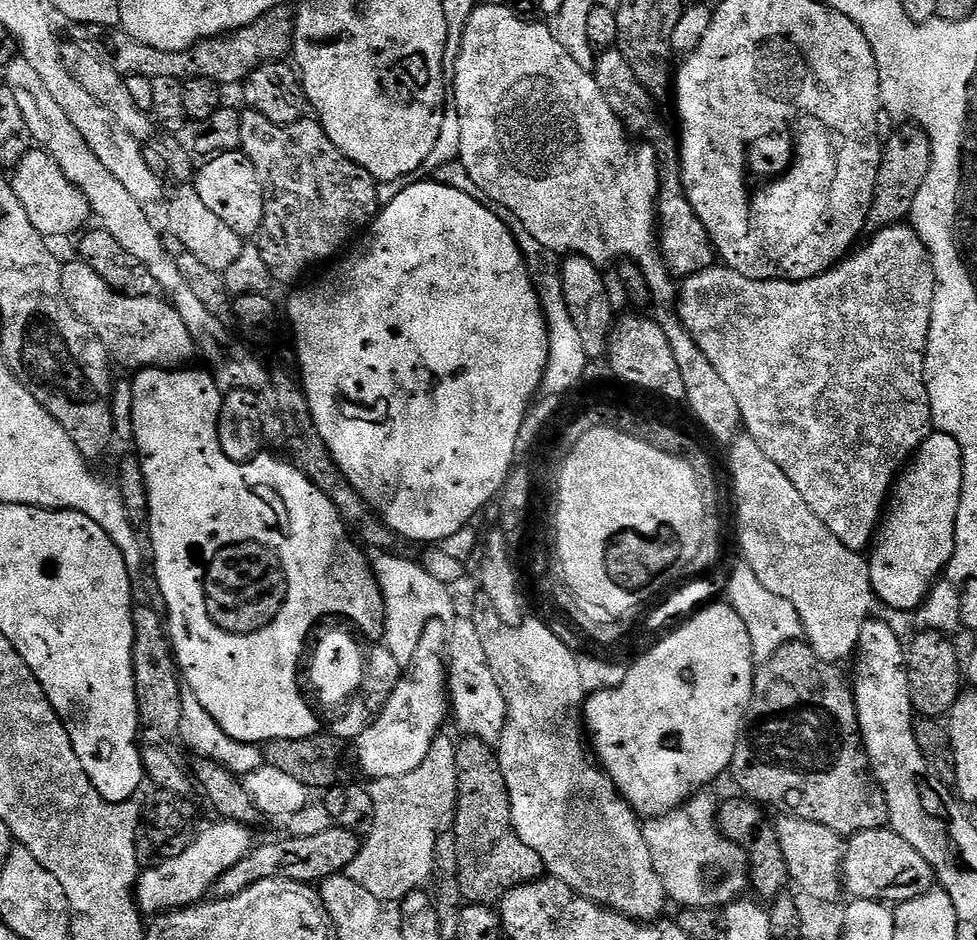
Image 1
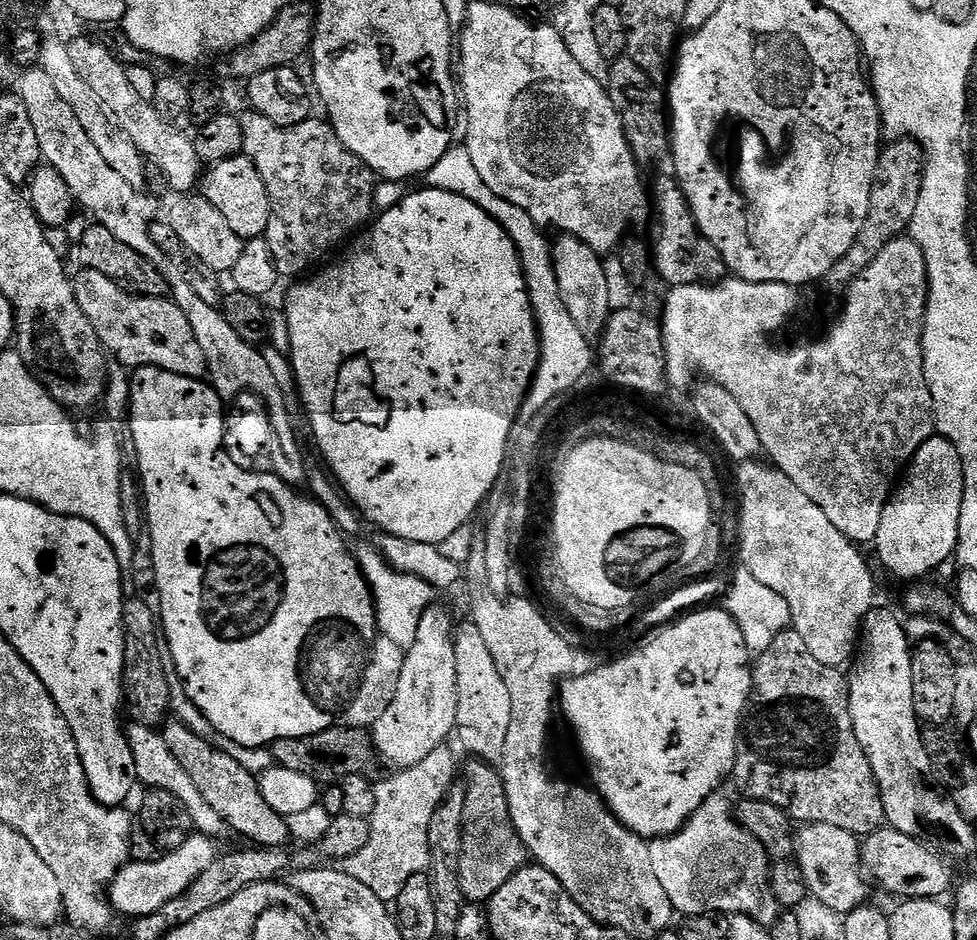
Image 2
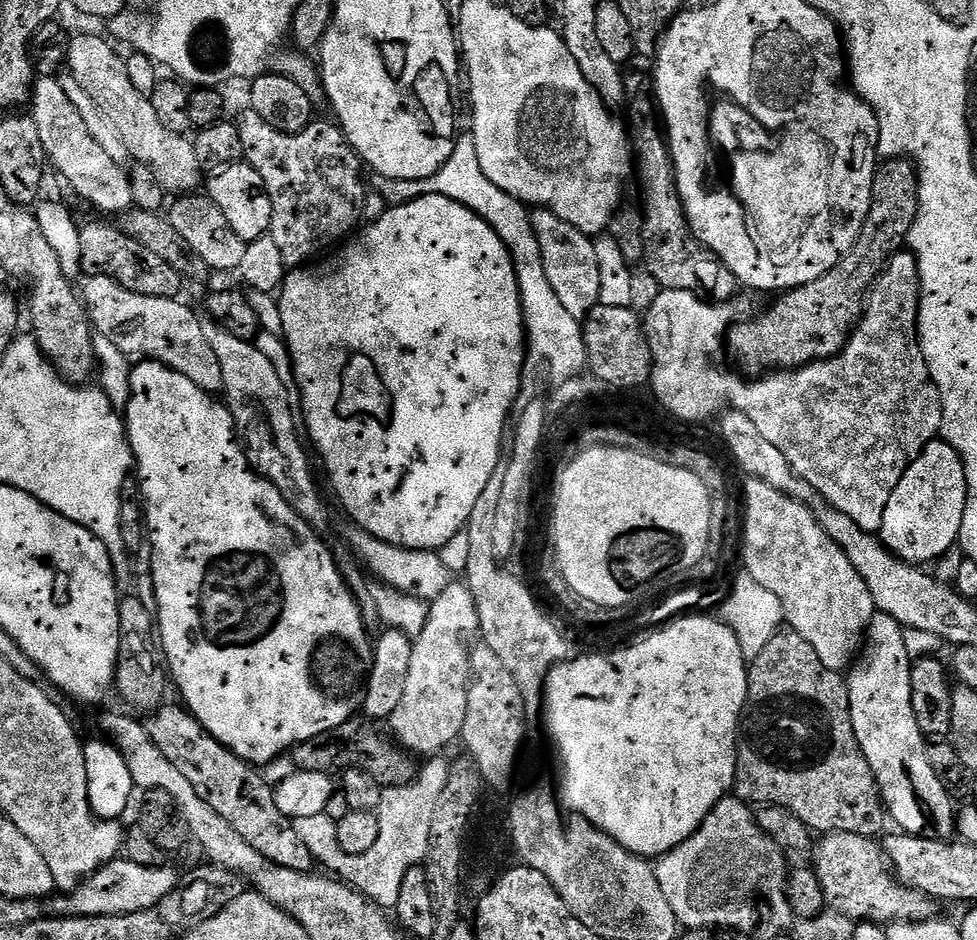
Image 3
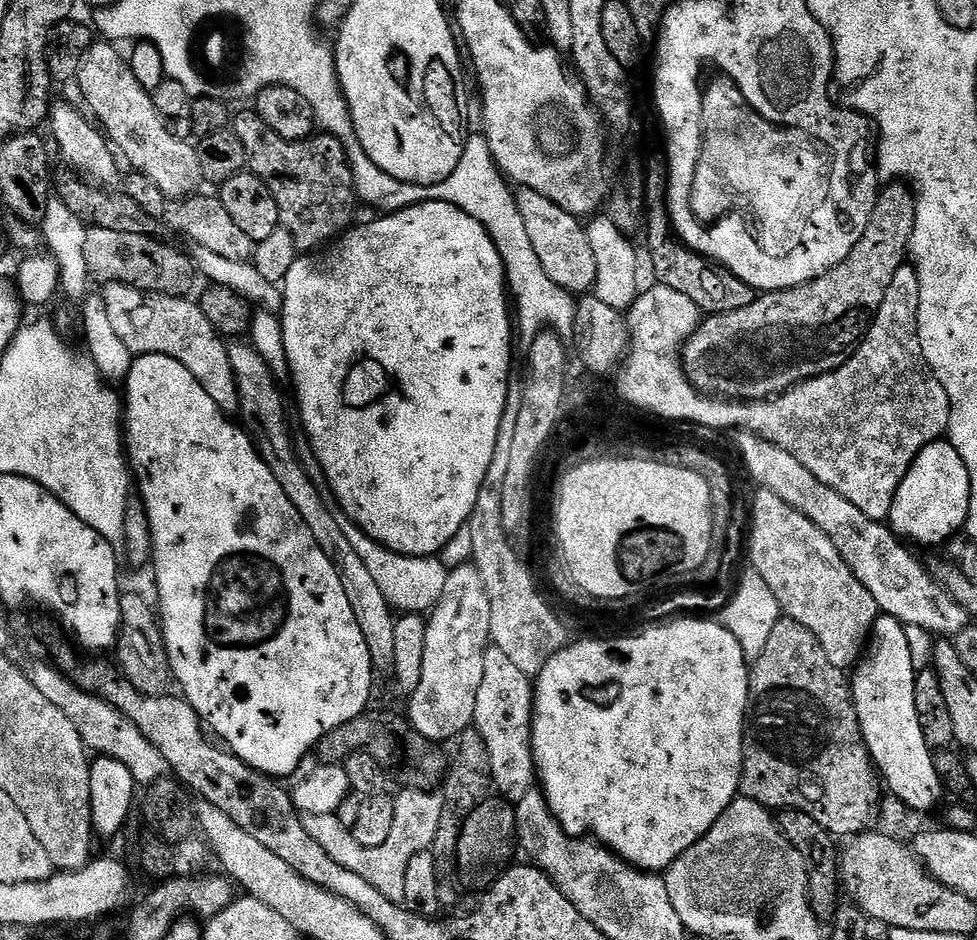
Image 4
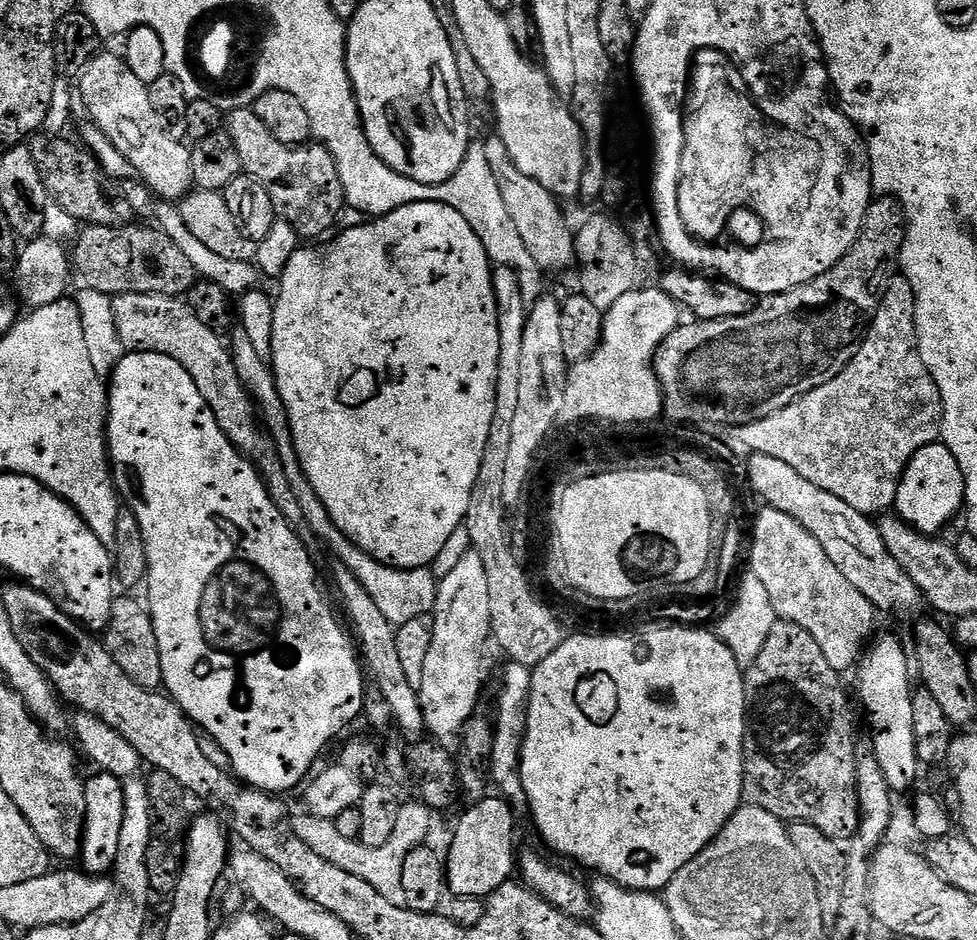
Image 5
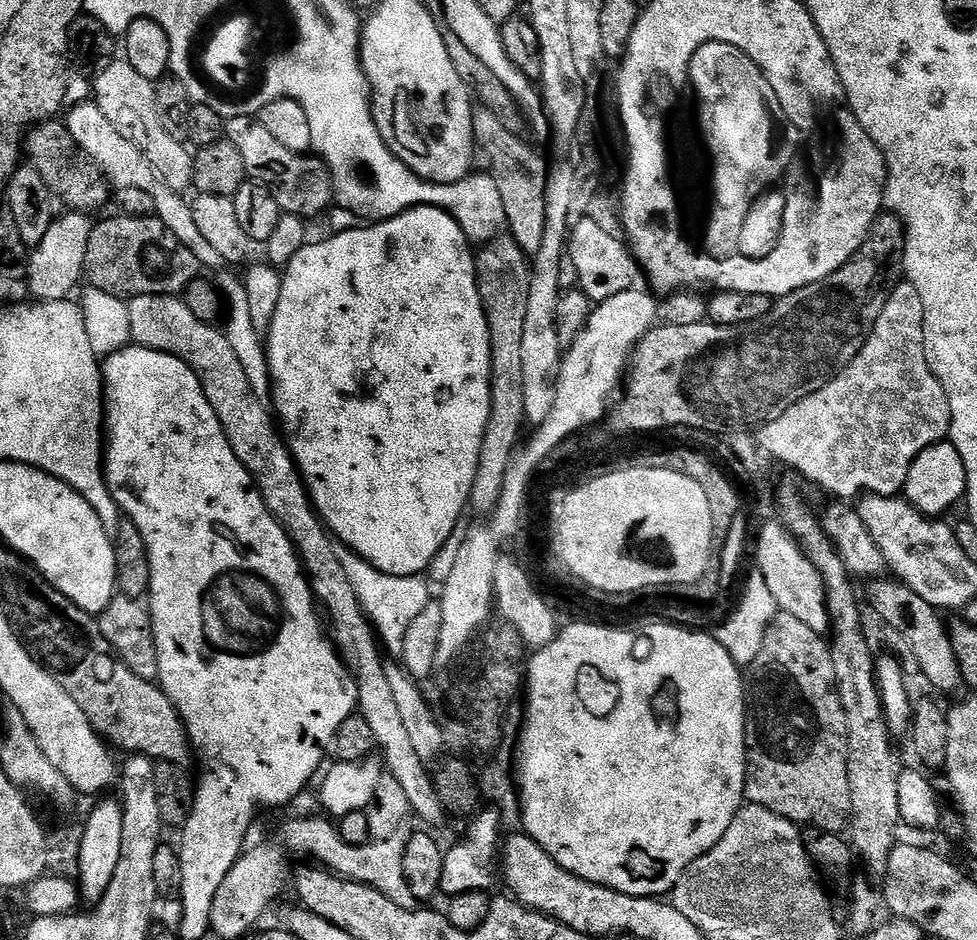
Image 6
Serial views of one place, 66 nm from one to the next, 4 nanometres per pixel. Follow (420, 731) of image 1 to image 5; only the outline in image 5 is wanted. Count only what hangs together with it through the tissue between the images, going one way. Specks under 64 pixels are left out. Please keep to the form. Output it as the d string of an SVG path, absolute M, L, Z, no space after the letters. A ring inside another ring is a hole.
M476 551L464 554L458 566L439 581L431 618L432 641L426 653L426 666L422 666L422 682L418 685L420 709L425 729L433 737L455 737L465 722L477 715L480 691L484 688L484 647L490 644L493 635L486 568Z

